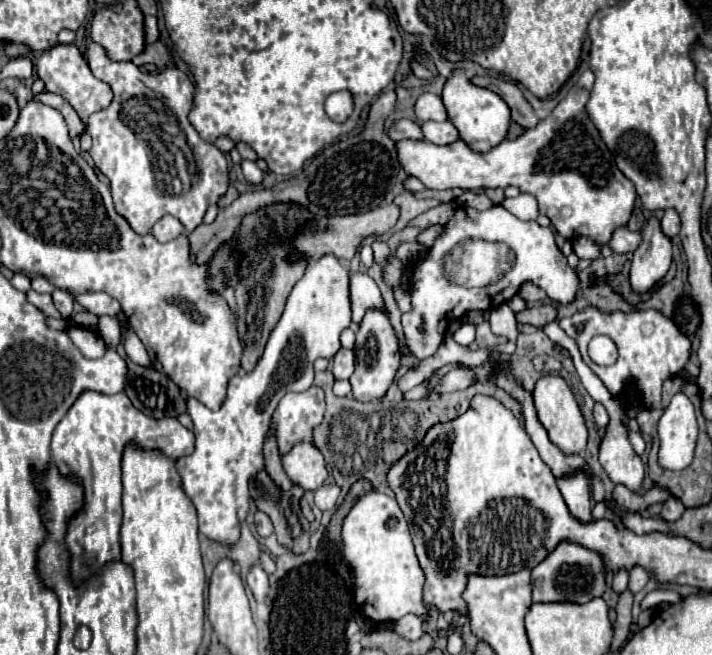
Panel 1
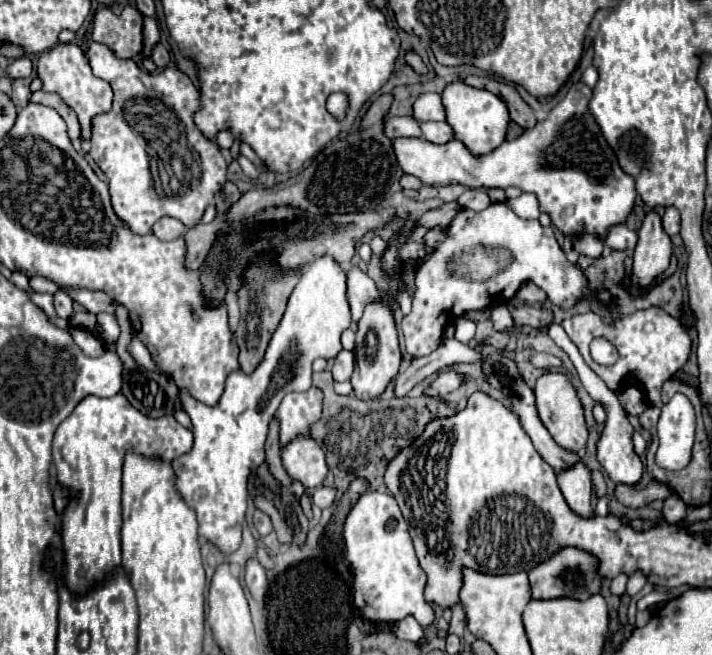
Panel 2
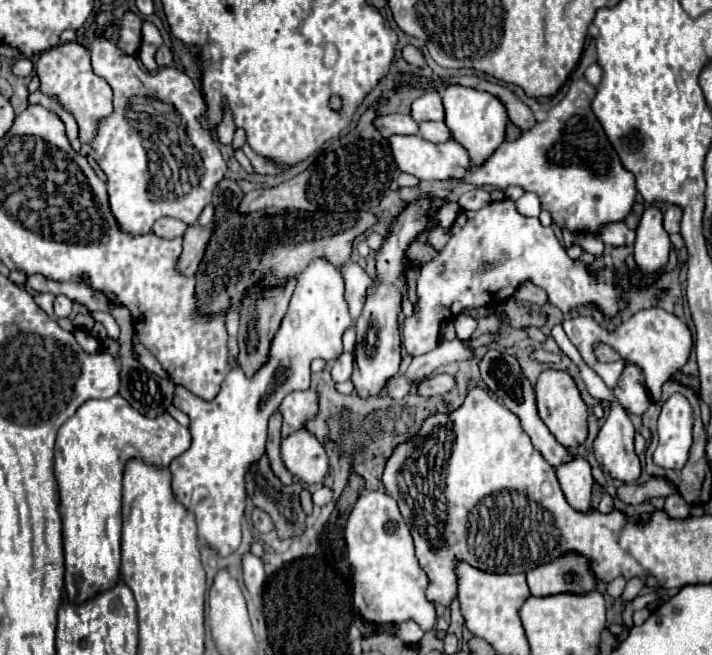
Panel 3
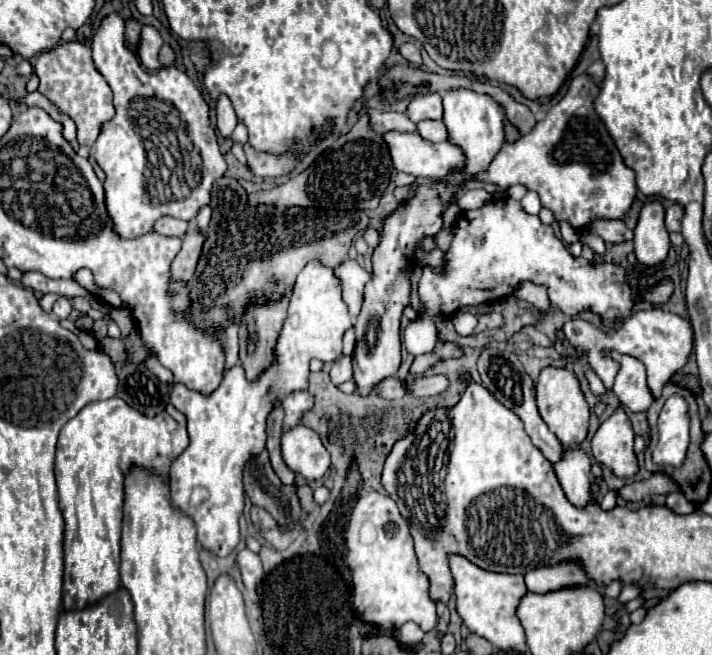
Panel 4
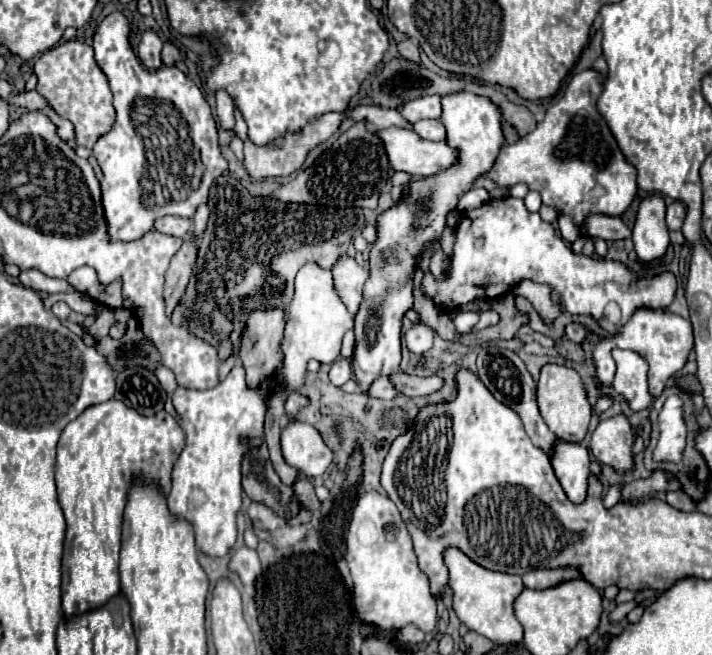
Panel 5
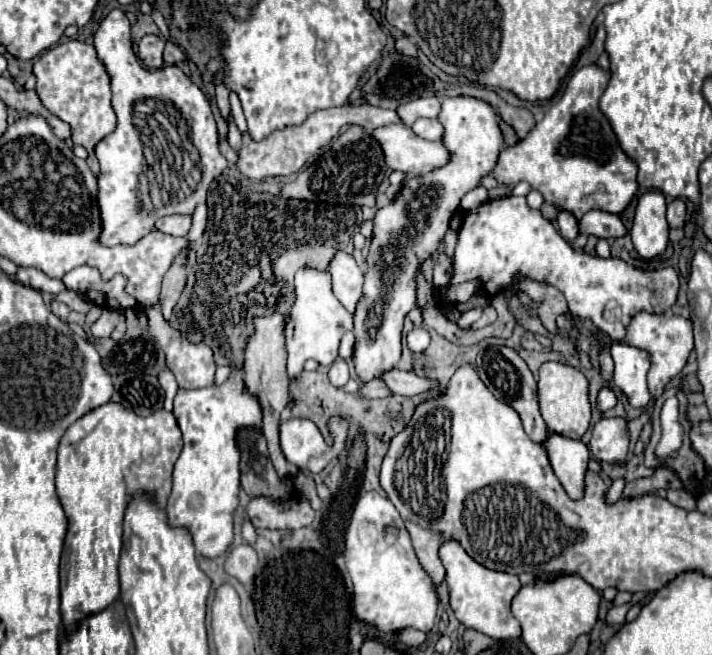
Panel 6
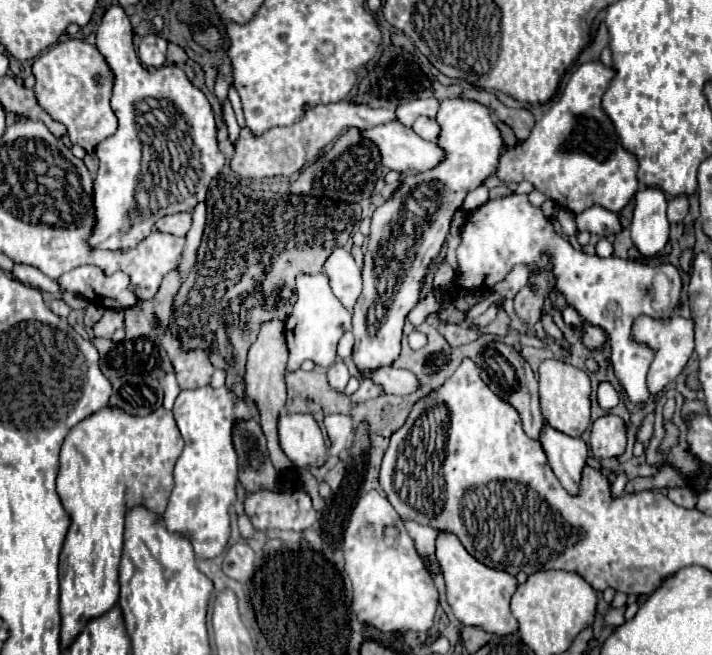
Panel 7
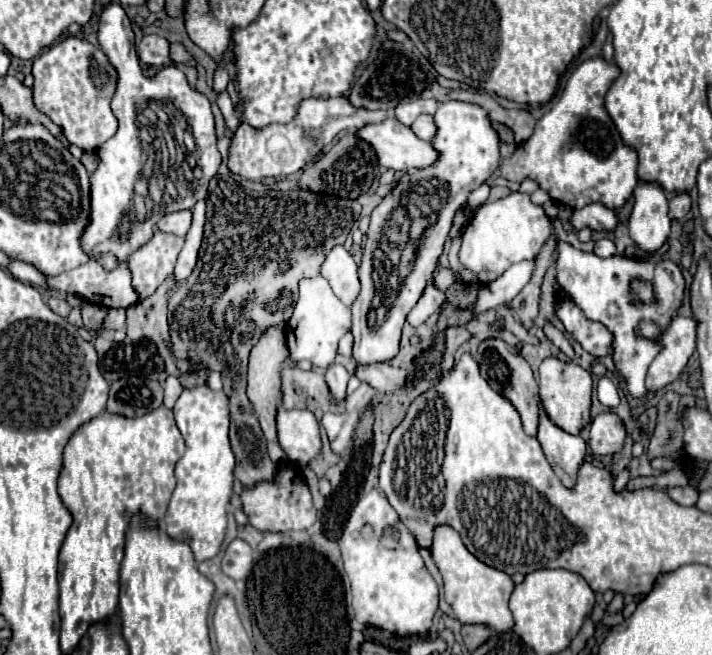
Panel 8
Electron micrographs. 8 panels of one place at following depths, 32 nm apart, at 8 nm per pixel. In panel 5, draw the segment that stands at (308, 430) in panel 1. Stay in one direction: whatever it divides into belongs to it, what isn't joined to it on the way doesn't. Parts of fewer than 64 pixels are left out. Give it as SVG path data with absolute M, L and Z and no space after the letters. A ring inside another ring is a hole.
M292 392L292 394L288 394L288 398L286 398L286 416L288 416L288 422L294 422L296 420L296 414L298 414L298 410L300 408L304 408L304 406L308 406L308 398L304 396L304 394L298 394L298 392Z

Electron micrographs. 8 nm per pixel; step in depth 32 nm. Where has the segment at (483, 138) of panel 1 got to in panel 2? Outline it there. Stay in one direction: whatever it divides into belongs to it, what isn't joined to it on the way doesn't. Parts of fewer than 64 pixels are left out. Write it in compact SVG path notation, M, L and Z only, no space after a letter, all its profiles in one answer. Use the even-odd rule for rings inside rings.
M458 78L450 84L446 84L446 88L442 92L442 104L446 108L448 124L456 132L456 138L460 142L464 142L472 154L488 154L504 142L510 116L508 116L508 108L504 104L504 100L498 98L496 94L492 94L488 90L472 88L468 84L464 84L462 78Z

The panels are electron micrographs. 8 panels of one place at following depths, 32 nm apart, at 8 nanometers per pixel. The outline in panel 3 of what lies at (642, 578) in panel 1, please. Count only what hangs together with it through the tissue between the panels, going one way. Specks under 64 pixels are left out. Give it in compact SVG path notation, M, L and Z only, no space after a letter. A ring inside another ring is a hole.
M634 576L632 580L628 580L626 588L624 588L624 594L622 594L622 600L634 600L638 596L638 592L644 588L644 580L640 580L638 576Z

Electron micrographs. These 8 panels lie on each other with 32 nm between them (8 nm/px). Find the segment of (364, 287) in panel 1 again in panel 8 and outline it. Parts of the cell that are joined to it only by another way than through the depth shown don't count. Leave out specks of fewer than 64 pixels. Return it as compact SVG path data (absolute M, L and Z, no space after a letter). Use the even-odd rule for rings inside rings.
M334 246L322 264L322 276L334 288L334 294L350 308L360 292L358 266L344 246Z

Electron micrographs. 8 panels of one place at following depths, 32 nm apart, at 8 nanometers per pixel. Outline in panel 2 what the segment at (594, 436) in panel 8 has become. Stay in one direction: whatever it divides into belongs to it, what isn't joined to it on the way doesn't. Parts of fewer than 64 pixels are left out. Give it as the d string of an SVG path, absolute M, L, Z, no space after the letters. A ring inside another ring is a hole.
M550 324L550 326L548 326L548 336L570 356L570 360L572 360L572 364L576 366L576 372L578 372L578 376L588 394L590 394L596 402L600 402L600 404L606 408L608 420L606 420L604 432L602 432L602 436L600 436L600 440L598 440L598 462L600 462L602 468L608 472L608 476L610 476L612 482L616 482L616 484L626 484L626 486L634 486L634 488L636 488L638 482L640 482L640 478L642 478L642 474L644 474L644 466L642 466L638 454L634 452L634 446L632 446L632 432L634 432L634 430L632 430L632 426L630 426L630 422L628 422L626 410L622 408L618 396L605 385L602 379L591 368L588 368L588 366L584 364L584 360L582 360L578 348L572 344L572 340L566 336L566 332L564 332L564 328L562 328L560 324Z

